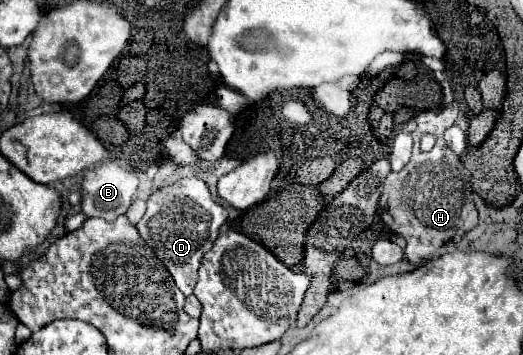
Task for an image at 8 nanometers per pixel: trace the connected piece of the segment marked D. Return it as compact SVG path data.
M186 177L170 187L156 191L148 199L148 209L138 223L142 239L154 249L158 259L174 277L178 289L188 297L198 279L198 267L206 251L212 249L220 225L226 221L226 209L210 197L206 183L198 177Z

